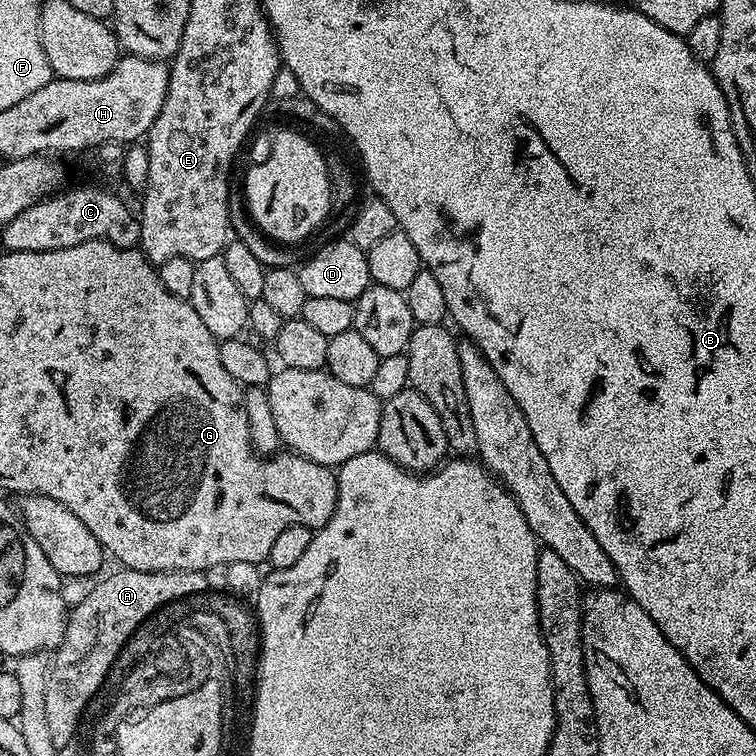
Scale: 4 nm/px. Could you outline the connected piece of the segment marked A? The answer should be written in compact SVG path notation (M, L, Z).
M121 567L120 572L112 572L101 584L96 584L68 614L67 643L77 644L80 649L65 660L55 661L52 681L46 690L46 723L50 729L50 739L58 750L68 748L69 737L76 714L80 712L84 700L92 702L92 696L106 678L110 666L122 646L137 628L165 604L187 601L190 596L199 596L209 591L208 576L194 570L174 570L173 572L143 572Z

